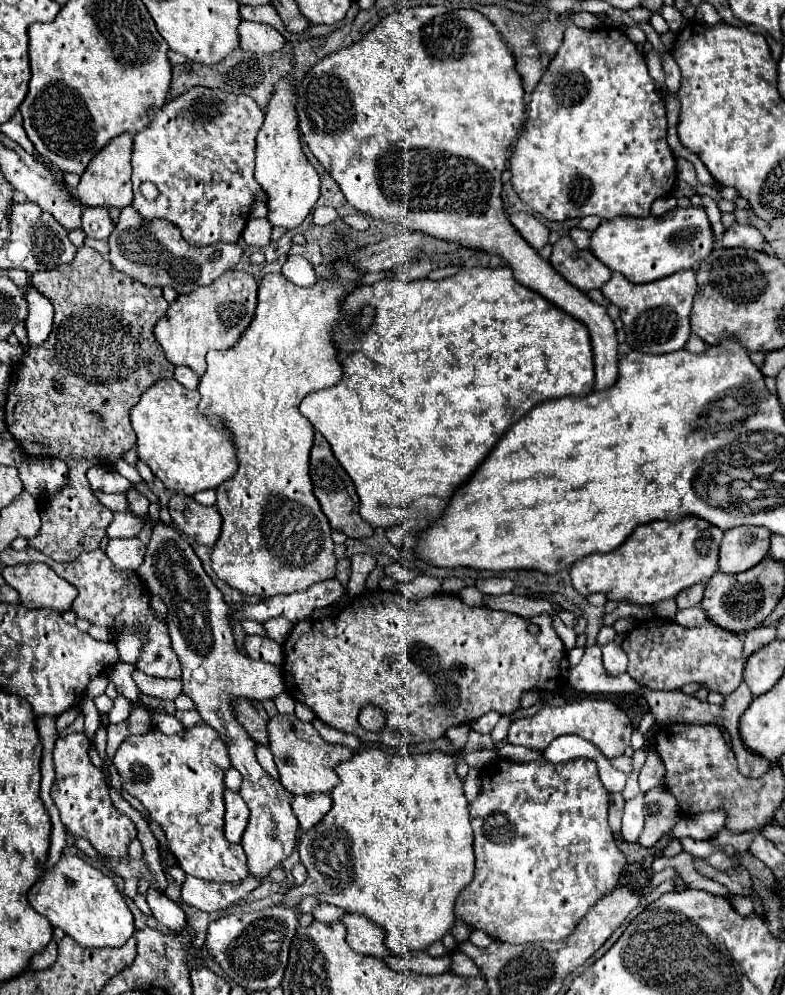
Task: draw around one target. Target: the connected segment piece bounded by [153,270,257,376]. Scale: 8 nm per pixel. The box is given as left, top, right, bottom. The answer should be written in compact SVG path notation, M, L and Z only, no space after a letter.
M225 272L213 284L201 286L191 294L177 296L167 308L165 316L155 324L155 338L163 346L171 364L185 364L195 370L197 376L205 374L205 354L215 348L231 348L243 330L251 324L257 306L257 282L249 272Z

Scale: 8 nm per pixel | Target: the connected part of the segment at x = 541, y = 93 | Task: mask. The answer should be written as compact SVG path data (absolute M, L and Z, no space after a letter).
M569 24L567 30L565 30L565 38L563 38L563 44L561 44L557 56L553 56L553 60L547 66L547 72L543 74L541 82L537 84L537 88L531 94L527 122L525 122L525 128L519 134L517 142L515 142L513 156L509 160L511 184L513 184L513 190L519 194L519 198L527 206L531 206L535 212L543 214L547 220L563 222L567 218L583 218L583 216L589 216L589 214L597 214L605 220L611 220L611 218L617 218L617 216L649 216L651 202L671 194L673 184L677 180L677 176L675 176L675 158L673 158L673 154L667 146L665 136L667 136L665 106L659 100L657 90L655 90L655 82L647 72L645 56L635 50L635 44L621 30L617 30L613 26L599 26L595 30L581 30L575 24Z

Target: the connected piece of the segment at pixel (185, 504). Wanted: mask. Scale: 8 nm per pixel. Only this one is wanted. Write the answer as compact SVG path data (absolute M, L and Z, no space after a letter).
M175 494L169 502L169 514L179 530L203 546L213 548L221 534L221 514L217 506L201 506L191 496Z

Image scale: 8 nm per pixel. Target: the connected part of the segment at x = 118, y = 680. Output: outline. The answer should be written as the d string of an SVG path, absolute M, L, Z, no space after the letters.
M117 662L111 670L109 670L109 680L117 686L119 694L125 696L127 700L141 700L141 690L137 688L137 684L133 682L131 674L133 674L135 666L125 664L125 662Z

